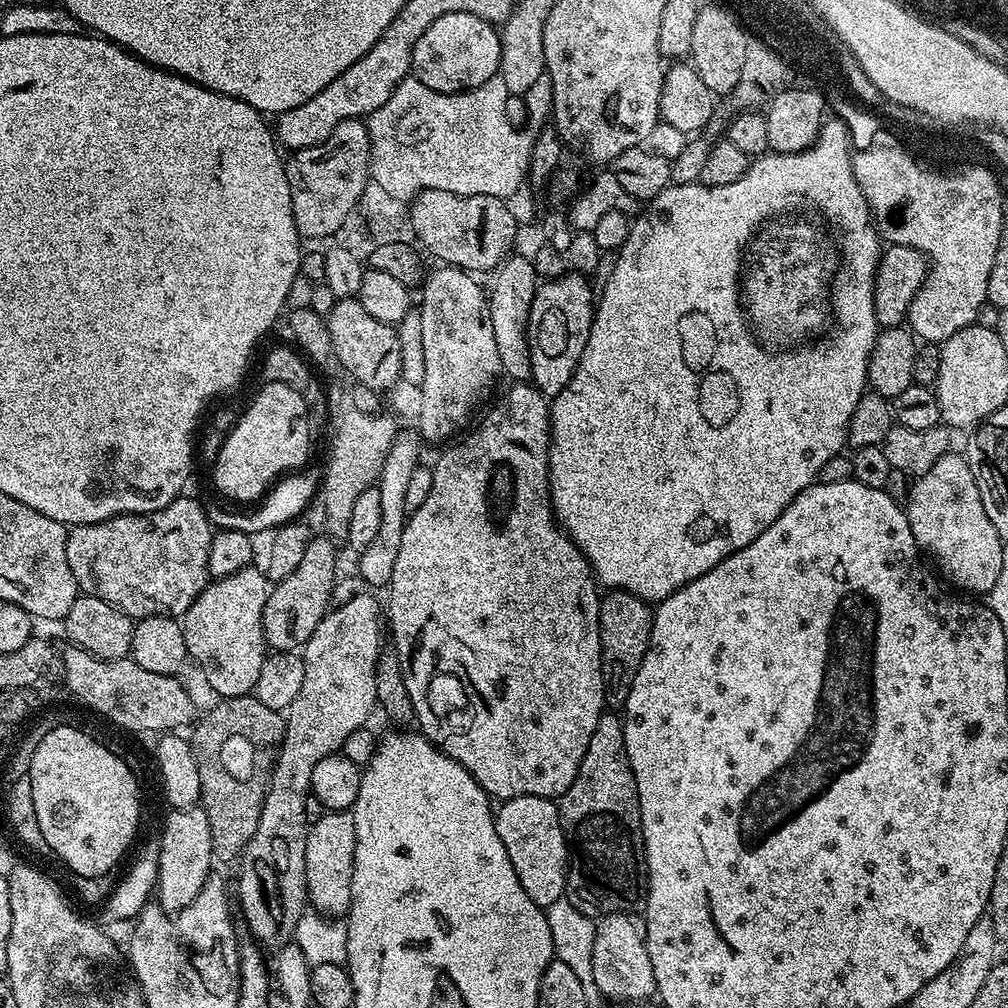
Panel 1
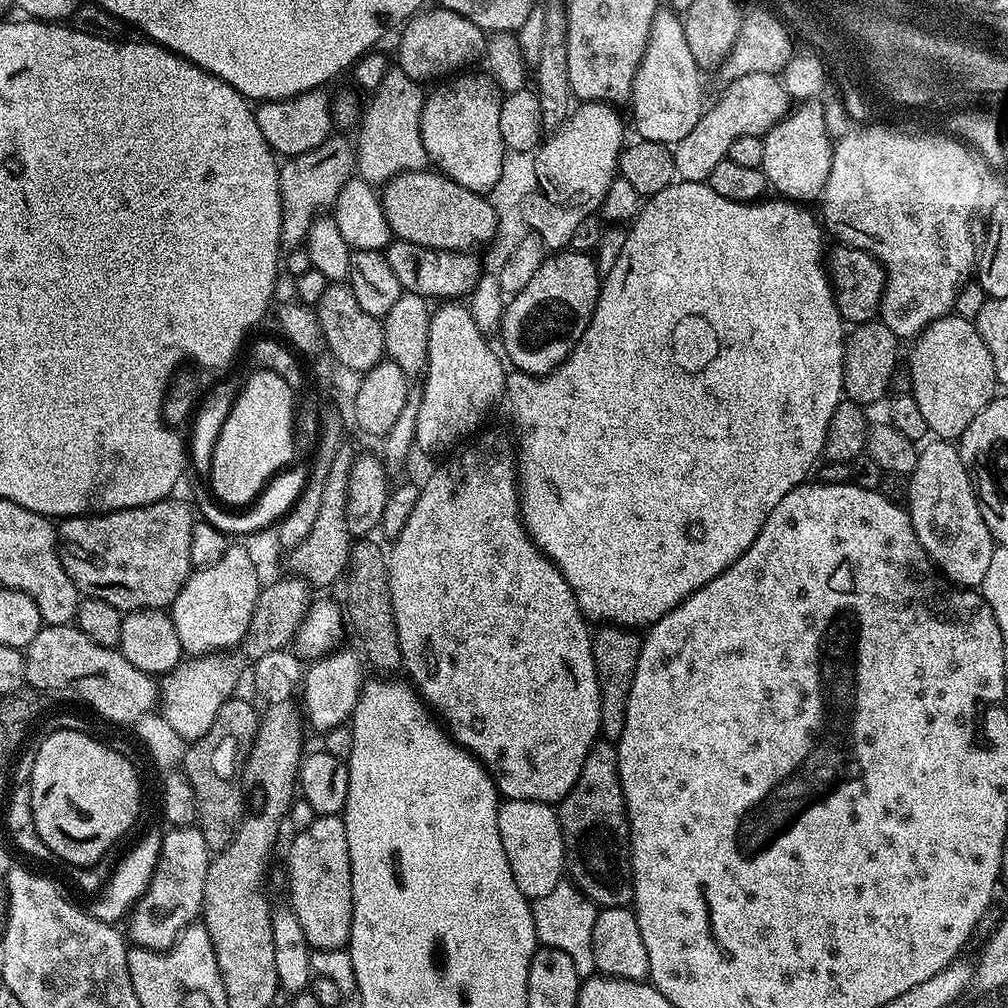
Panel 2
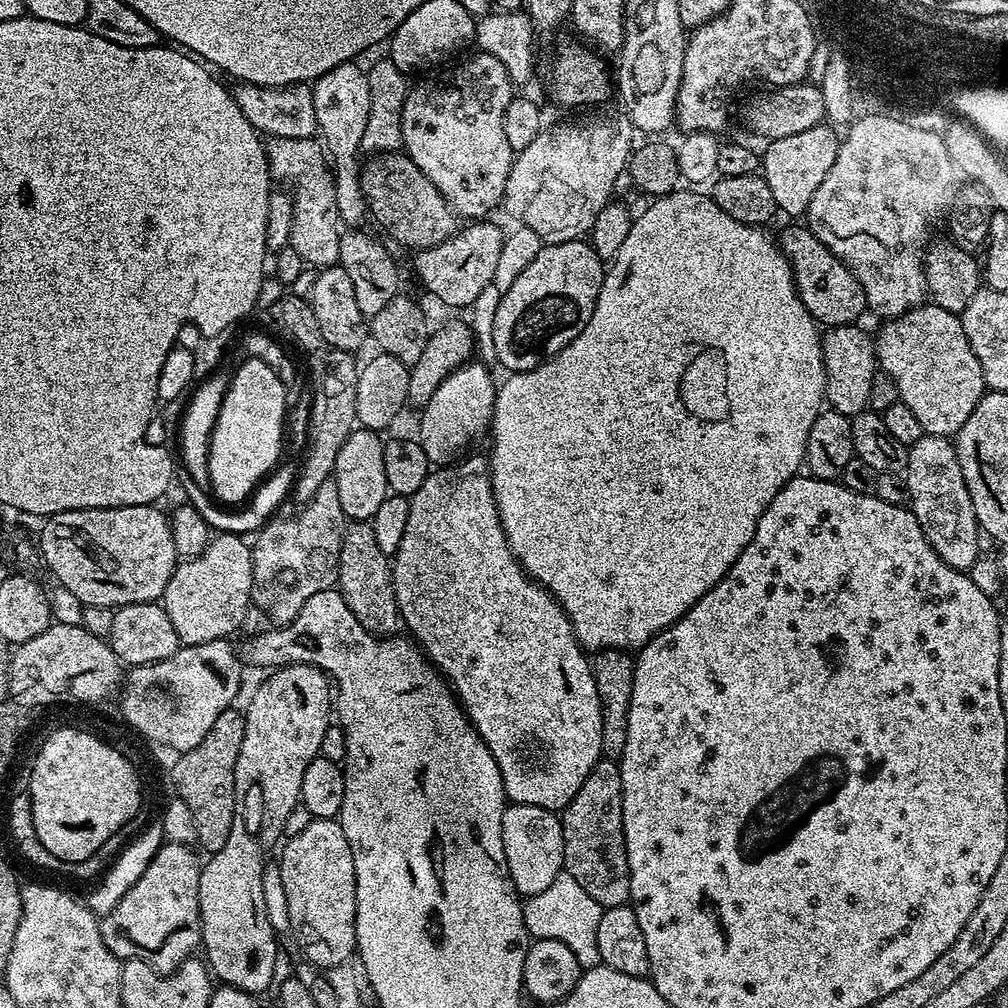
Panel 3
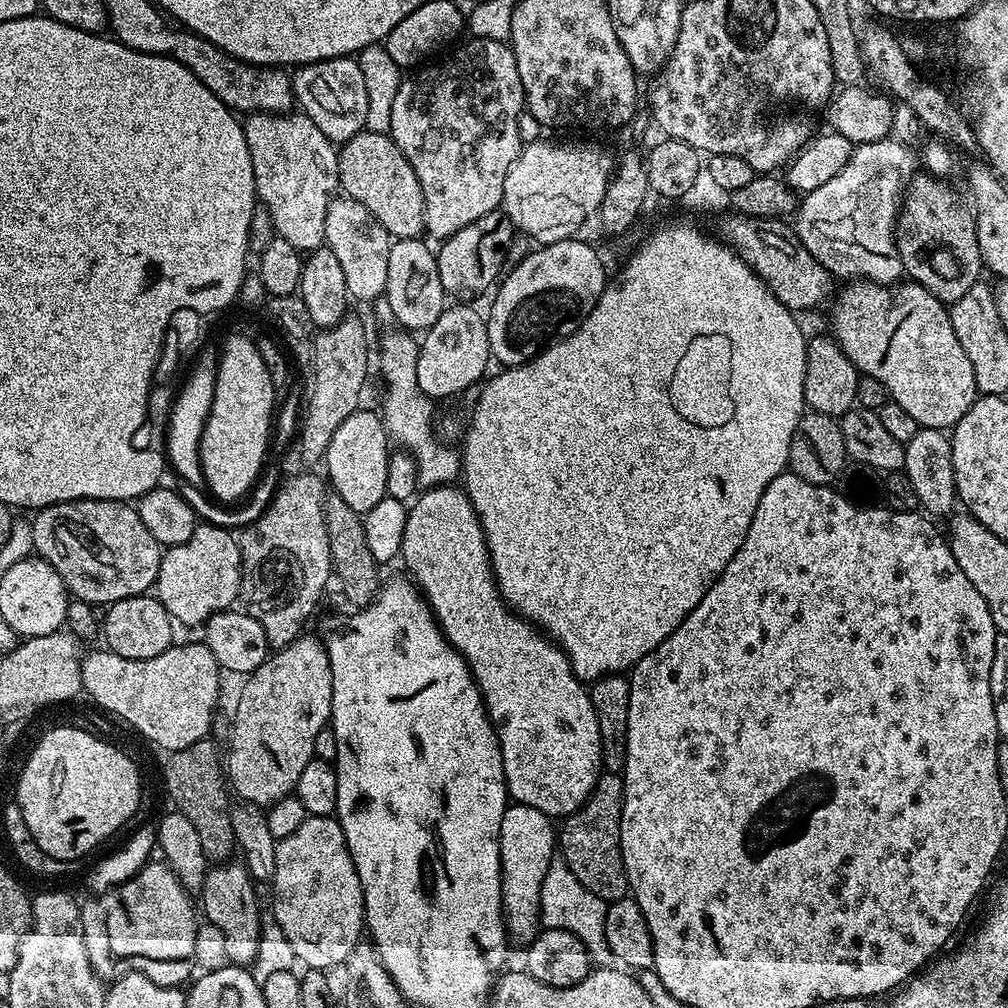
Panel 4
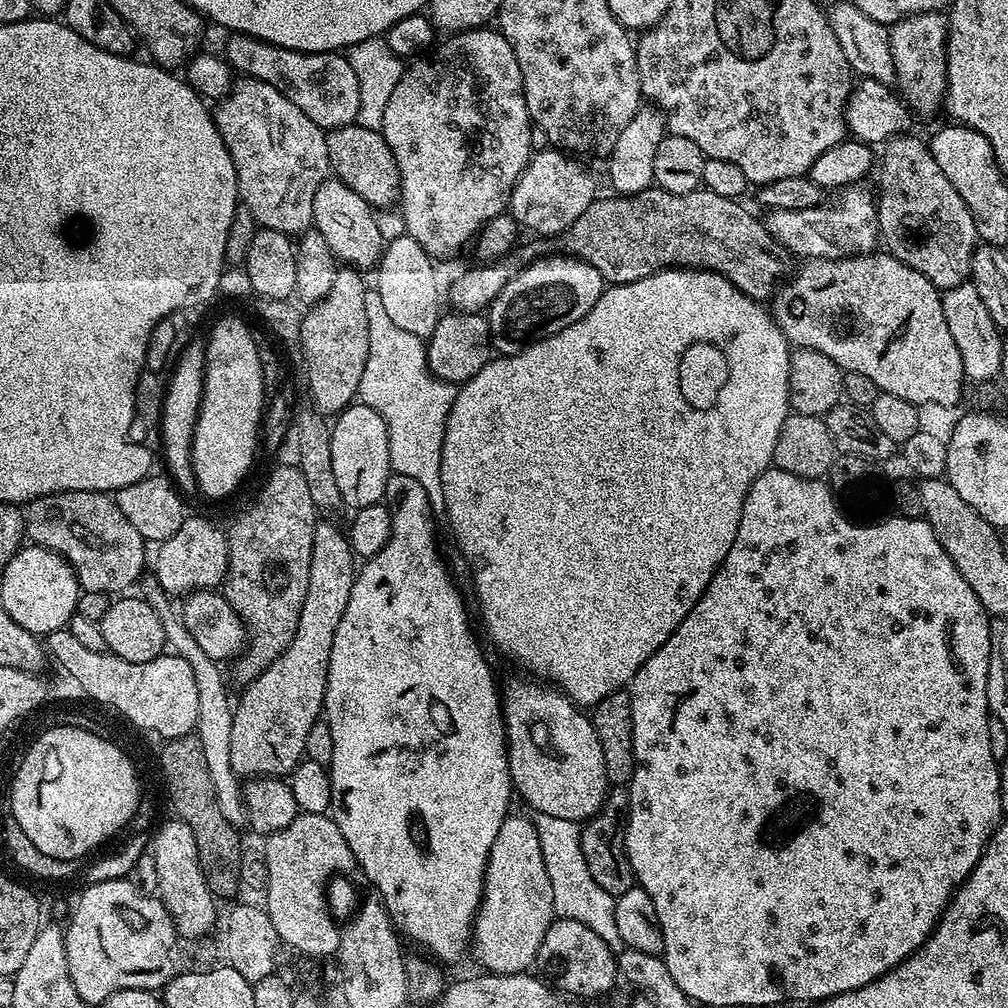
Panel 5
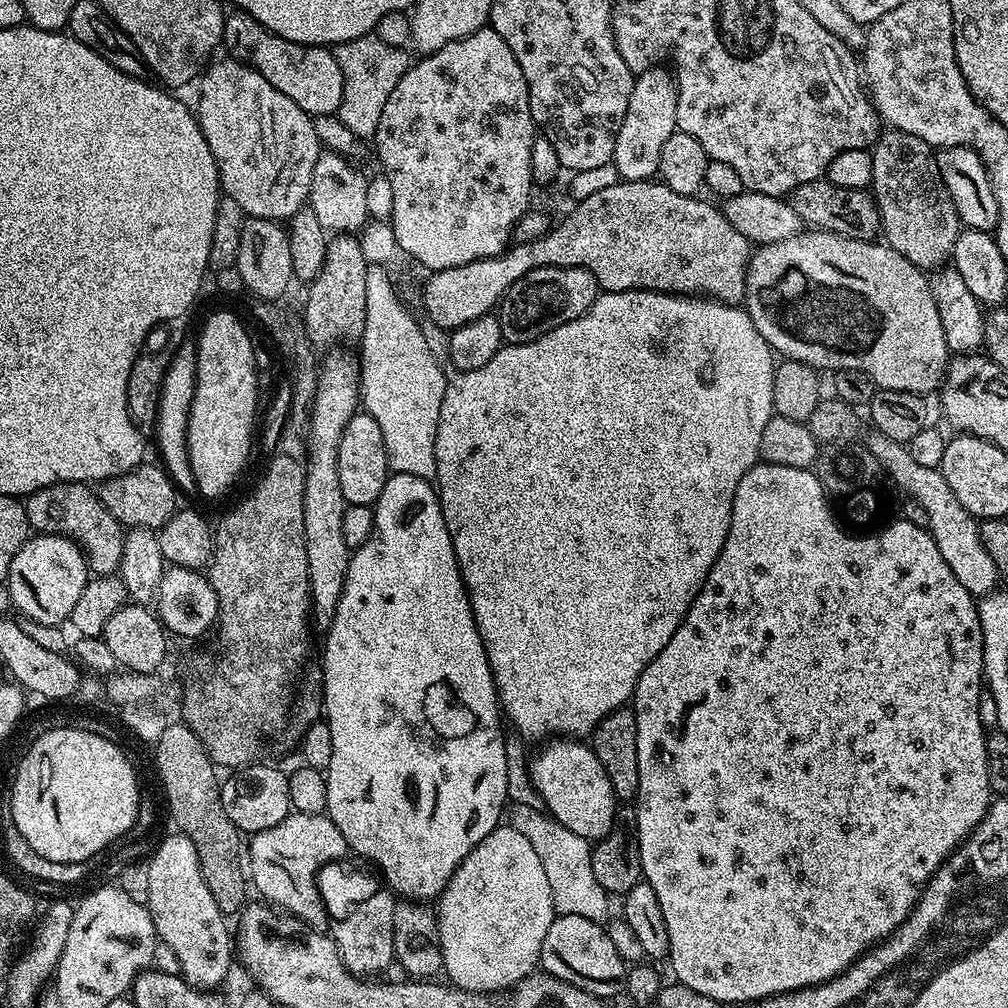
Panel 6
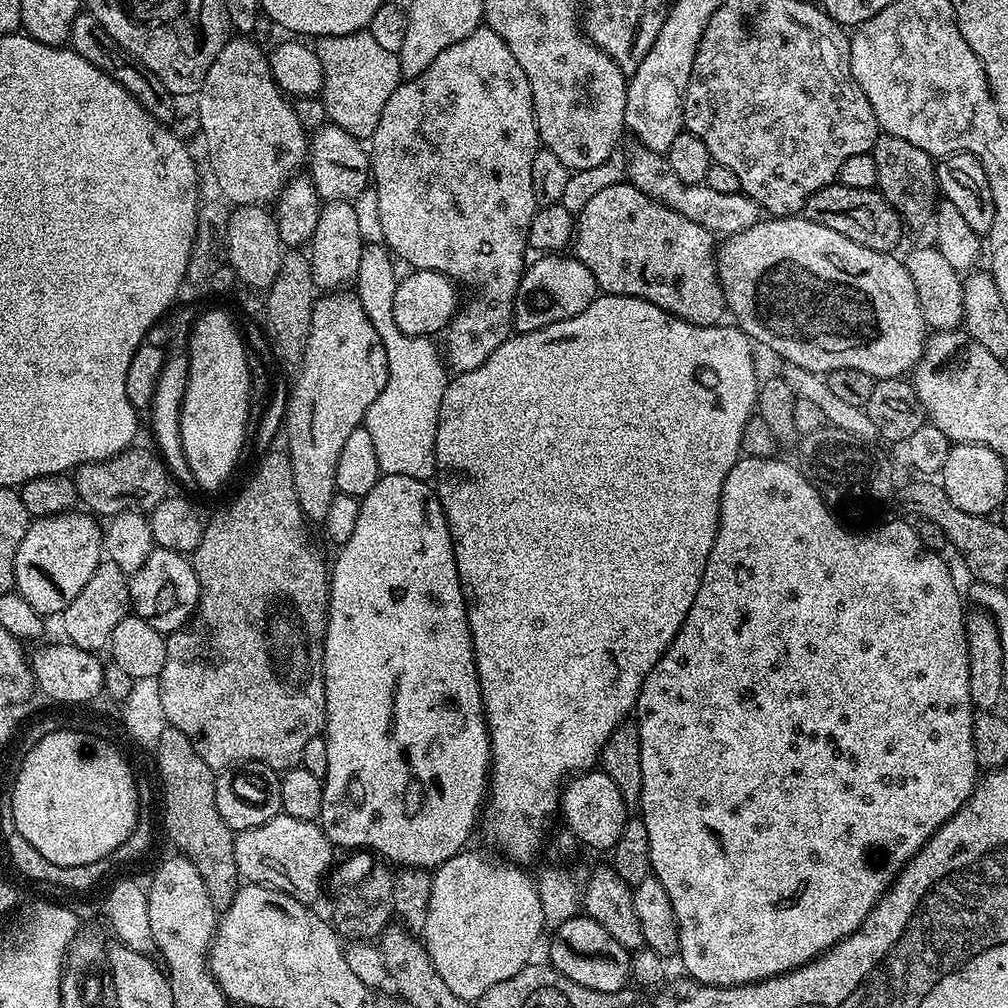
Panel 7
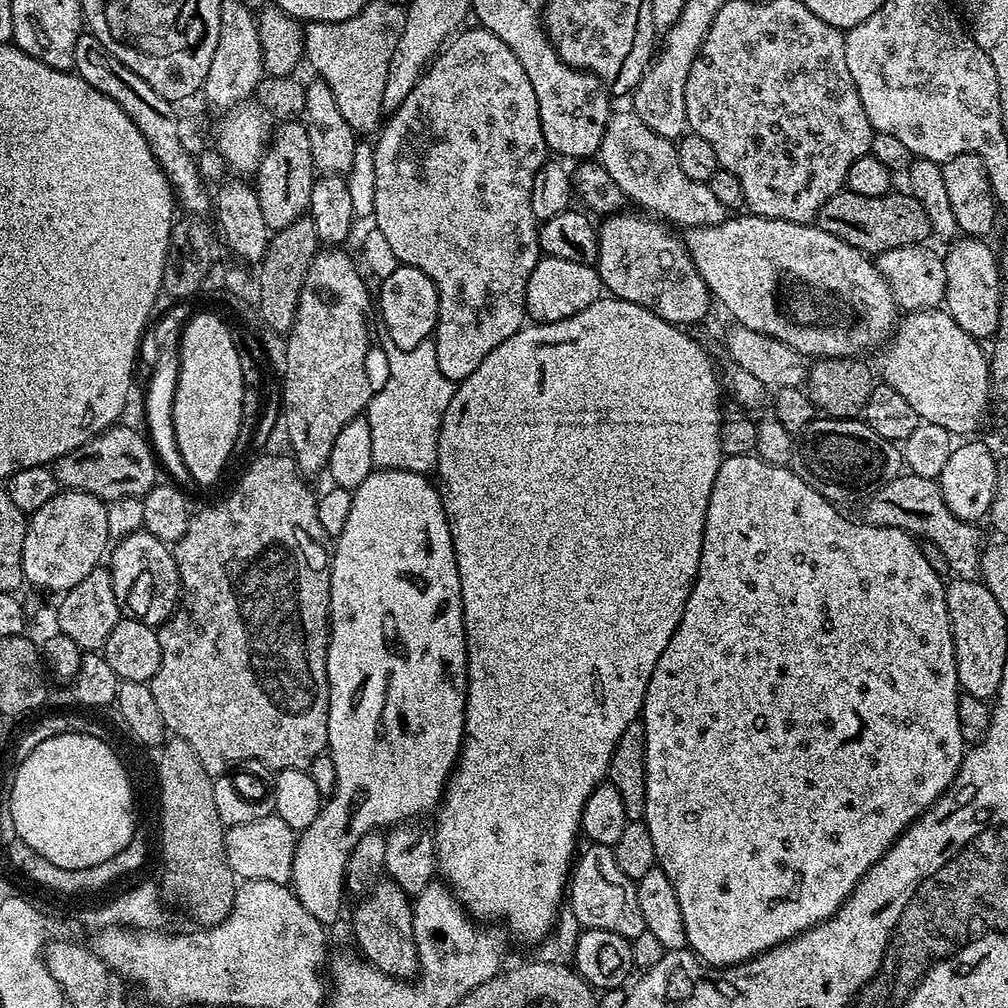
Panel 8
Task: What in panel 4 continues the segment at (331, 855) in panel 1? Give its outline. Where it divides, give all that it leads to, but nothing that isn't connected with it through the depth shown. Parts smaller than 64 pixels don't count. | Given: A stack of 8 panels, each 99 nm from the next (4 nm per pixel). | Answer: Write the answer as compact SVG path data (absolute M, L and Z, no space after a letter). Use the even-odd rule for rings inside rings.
M335 815L307 816L286 838L276 841L274 854L274 872L270 881L276 901L272 904L271 915L276 925L289 939L297 961L305 969L318 968L332 970L335 964L343 965L348 955L362 942L364 923L364 891L358 878L358 870L352 861L350 850L344 841L344 831Z

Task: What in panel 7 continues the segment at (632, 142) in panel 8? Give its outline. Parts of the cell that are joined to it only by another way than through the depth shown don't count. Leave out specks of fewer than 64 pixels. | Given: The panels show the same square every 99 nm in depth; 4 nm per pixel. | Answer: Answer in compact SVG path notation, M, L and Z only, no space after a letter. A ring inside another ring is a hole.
M643 146L636 149L628 156L627 179L638 190L642 190L654 200L661 200L670 210L678 210L690 222L698 222L698 226L706 226L717 237L727 238L738 234L742 230L750 230L762 218L762 209L756 201L738 191L734 194L718 194L718 190L710 190L705 184L684 184L670 170L667 159L659 152L652 152Z

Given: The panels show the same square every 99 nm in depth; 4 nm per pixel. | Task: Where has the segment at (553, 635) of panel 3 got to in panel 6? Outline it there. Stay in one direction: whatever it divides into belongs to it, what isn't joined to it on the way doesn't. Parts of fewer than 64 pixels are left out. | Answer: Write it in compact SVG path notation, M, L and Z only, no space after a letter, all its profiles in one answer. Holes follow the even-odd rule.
M552 738L544 746L528 768L528 776L540 795L539 803L566 830L574 830L590 842L604 839L617 823L618 801L602 762L598 762L591 746L576 738Z

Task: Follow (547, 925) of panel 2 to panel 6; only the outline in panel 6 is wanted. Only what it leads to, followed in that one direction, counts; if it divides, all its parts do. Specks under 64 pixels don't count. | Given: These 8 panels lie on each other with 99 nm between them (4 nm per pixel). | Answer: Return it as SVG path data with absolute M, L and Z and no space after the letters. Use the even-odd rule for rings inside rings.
M535 803L514 804L506 812L507 827L524 835L530 841L530 846L534 846L534 851L538 853L538 858L542 861L542 870L546 870L546 879L550 881L554 910L562 916L578 914L578 918L590 918L597 922L607 921L610 916L610 894L602 886L598 886L598 878L594 878L593 845L590 841L574 834L574 830L566 830L566 826L562 826Z

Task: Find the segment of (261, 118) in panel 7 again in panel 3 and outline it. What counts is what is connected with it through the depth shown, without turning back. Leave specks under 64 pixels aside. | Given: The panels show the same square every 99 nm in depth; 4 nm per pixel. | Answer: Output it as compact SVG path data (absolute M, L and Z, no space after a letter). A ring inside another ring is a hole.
M272 138L267 141L268 171L273 181L280 180L290 189L294 222L290 230L290 247L313 269L340 263L342 223L335 202L335 175L329 157L319 139Z

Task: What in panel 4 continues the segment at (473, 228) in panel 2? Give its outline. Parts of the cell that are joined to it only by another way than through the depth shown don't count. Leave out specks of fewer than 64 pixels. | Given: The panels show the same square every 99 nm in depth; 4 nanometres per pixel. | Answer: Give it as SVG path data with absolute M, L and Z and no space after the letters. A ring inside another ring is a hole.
M363 129L341 145L339 158L339 182L341 191L381 222L393 239L418 238L425 231L424 199L422 188L414 168L407 162L389 133Z

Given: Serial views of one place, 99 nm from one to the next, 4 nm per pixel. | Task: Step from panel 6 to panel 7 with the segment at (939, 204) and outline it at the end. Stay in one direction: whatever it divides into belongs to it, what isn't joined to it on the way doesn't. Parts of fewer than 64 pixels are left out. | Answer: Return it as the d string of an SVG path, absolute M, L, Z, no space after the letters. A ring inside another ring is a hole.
M881 134L871 150L874 167L878 169L876 188L886 198L890 206L900 215L909 229L920 228L929 223L938 203L938 185L936 182L936 164L926 150L906 142L906 138L894 138Z

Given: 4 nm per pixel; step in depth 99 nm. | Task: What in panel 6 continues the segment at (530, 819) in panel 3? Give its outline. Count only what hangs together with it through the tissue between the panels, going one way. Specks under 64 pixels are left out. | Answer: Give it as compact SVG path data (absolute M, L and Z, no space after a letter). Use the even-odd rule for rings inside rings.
M501 826L486 834L454 870L438 903L434 913L439 945L443 948L442 972L455 987L467 992L493 994L503 988L511 989L540 968L542 942L558 913L554 910L554 897L550 895L550 881L546 879L546 870L542 870L542 861L534 846L530 846L530 841L518 834L518 830Z

